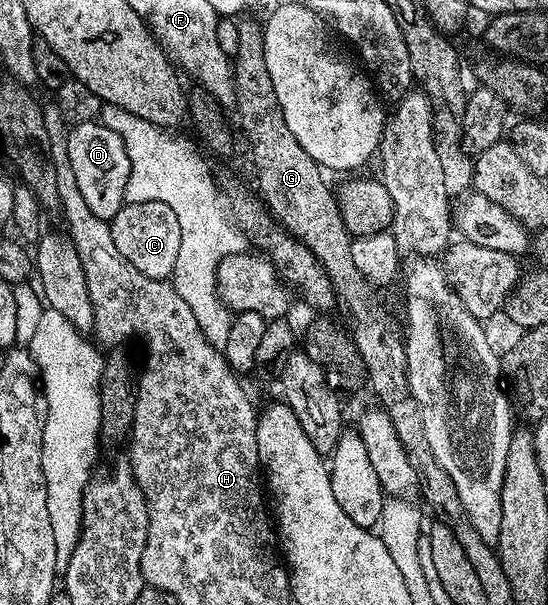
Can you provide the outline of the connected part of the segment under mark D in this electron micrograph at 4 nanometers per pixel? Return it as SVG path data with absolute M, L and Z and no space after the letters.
M99 120L77 122L68 132L68 155L86 205L94 211L94 216L111 220L126 204L124 193L130 180L130 156L126 156L122 136L106 128Z

